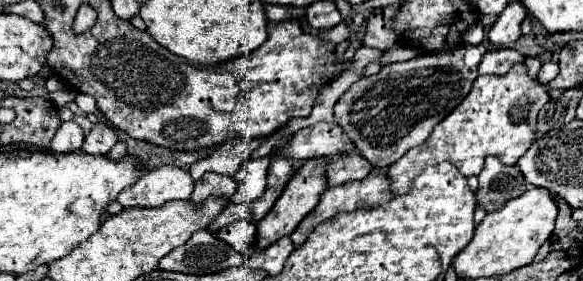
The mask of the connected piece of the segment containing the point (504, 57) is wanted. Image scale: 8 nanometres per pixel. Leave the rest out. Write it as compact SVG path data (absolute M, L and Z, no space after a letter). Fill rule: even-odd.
M491 49L479 63L479 75L505 75L515 63L523 63L525 57L515 49Z

